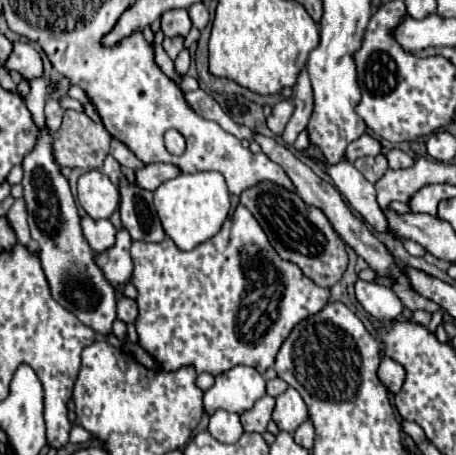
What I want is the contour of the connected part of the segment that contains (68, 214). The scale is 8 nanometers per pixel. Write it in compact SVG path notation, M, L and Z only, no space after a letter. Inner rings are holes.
M48 126L38 130L38 138L34 148L24 156L22 160L24 178L24 202L28 208L28 224L32 238L40 244L40 260L44 274L50 282L52 296L58 304L62 304L68 310L74 310L76 318L94 328L100 336L112 334L112 324L116 320L114 312L114 300L116 292L106 282L102 270L94 262L94 252L86 244L82 230L80 230L80 216L74 202L74 196L70 192L68 178L62 174L58 162L54 160L54 134L48 130Z

